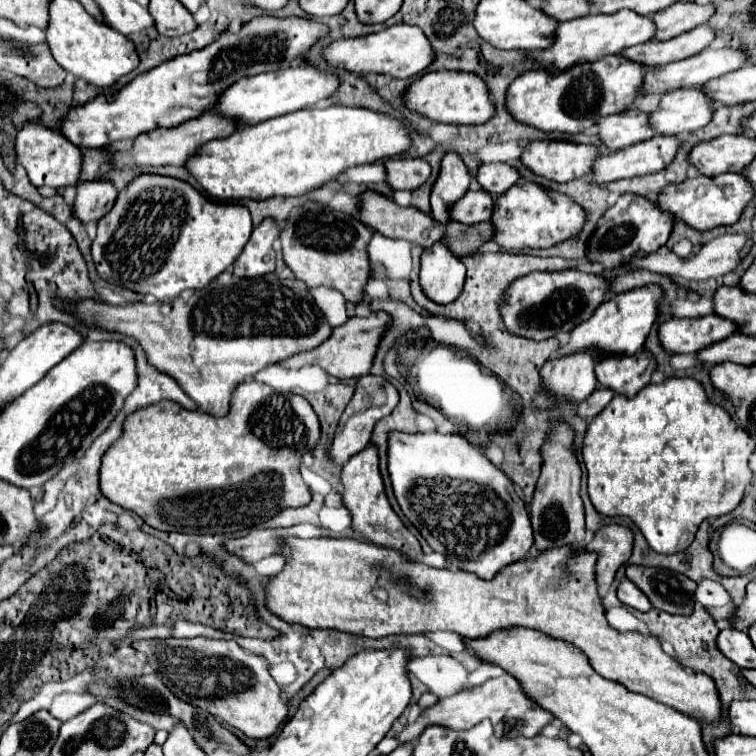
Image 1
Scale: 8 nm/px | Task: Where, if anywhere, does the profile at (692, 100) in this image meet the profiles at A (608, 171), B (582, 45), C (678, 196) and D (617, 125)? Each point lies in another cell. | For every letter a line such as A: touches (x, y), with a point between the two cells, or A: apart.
A: touches (669, 134)
B: apart
C: apart
D: touches (651, 123)

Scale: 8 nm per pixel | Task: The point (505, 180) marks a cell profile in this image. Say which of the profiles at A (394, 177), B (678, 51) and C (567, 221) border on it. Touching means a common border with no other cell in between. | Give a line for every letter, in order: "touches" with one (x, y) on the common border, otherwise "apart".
A: apart
B: apart
C: touches (507, 189)

